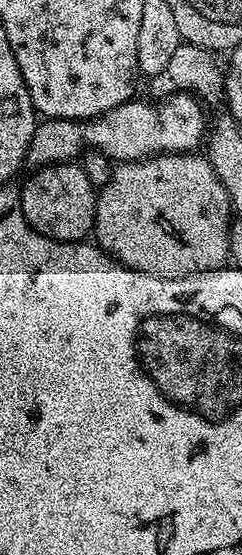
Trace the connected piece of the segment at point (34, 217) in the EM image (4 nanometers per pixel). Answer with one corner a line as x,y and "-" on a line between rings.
61,163
59,165
46,165
35,170
36,173
32,178
29,179
28,182
23,182
20,195
18,198
18,204
22,207
22,211
24,212
24,220
30,223
30,227
41,237
49,237
50,239
54,239
55,241
75,241
77,243
83,242
85,240
84,237
93,232
95,223
96,223
96,194
97,190
90,183
90,179
86,175
86,171
79,164
76,163

